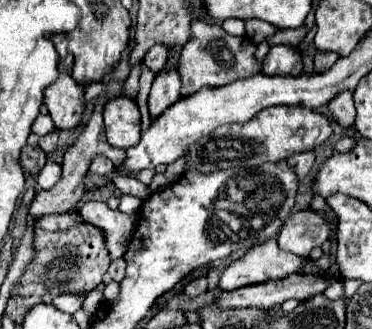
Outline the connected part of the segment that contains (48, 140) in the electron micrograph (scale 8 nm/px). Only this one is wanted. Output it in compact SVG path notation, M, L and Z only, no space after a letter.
M50 132L50 134L42 136L40 142L38 142L38 146L40 146L46 154L52 154L52 152L56 150L56 144L58 144L58 132Z

